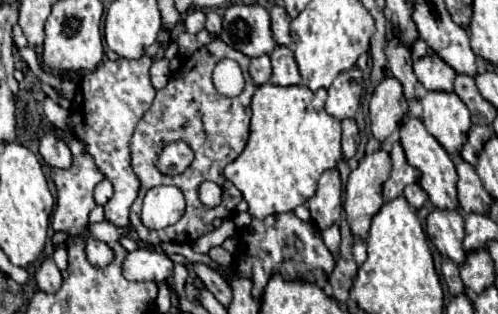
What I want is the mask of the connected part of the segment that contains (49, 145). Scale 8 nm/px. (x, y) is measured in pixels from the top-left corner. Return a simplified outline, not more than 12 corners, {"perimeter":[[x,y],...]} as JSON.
{"perimeter":[[51,131],[41,137],[39,153],[51,167],[69,167],[67,143]]}

